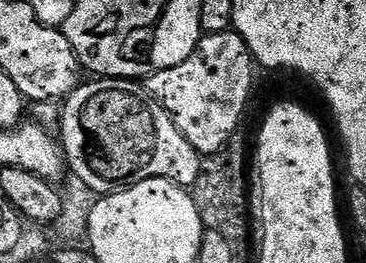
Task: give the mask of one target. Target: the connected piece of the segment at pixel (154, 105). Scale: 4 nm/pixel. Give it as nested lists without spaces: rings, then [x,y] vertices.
[[[91,78],[80,83],[79,89],[71,93],[61,104],[61,145],[69,161],[69,172],[79,176],[95,194],[110,194],[120,188],[141,182],[144,178],[162,176],[180,186],[193,186],[197,182],[201,157],[193,152],[189,142],[175,128],[173,118],[148,94],[146,87],[135,80],[122,78]]]

